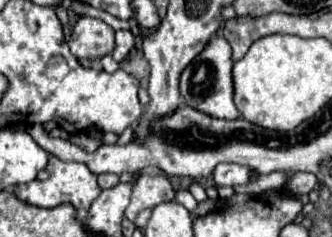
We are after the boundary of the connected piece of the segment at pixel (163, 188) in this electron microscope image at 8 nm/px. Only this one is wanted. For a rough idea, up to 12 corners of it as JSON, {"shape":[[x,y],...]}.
{"shape":[[144,173],[132,189],[126,219],[172,201],[166,175]]}

